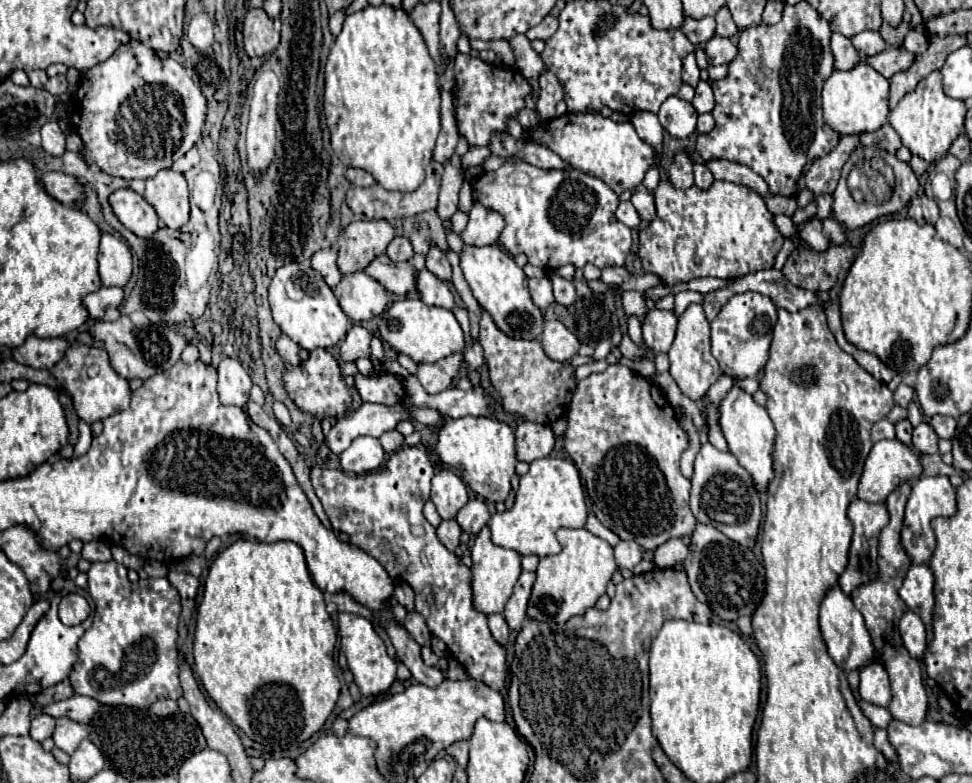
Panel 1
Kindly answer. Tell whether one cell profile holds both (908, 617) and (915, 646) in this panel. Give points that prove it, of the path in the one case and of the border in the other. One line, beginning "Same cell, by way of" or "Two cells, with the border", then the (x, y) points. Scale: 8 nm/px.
Same cell, by way of (915, 620), (919, 645)

